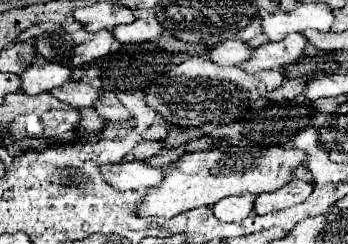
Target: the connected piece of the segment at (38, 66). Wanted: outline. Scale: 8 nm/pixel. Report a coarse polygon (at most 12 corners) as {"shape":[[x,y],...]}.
{"shape":[[38,57],[22,75],[38,95],[72,81],[72,67]]}

